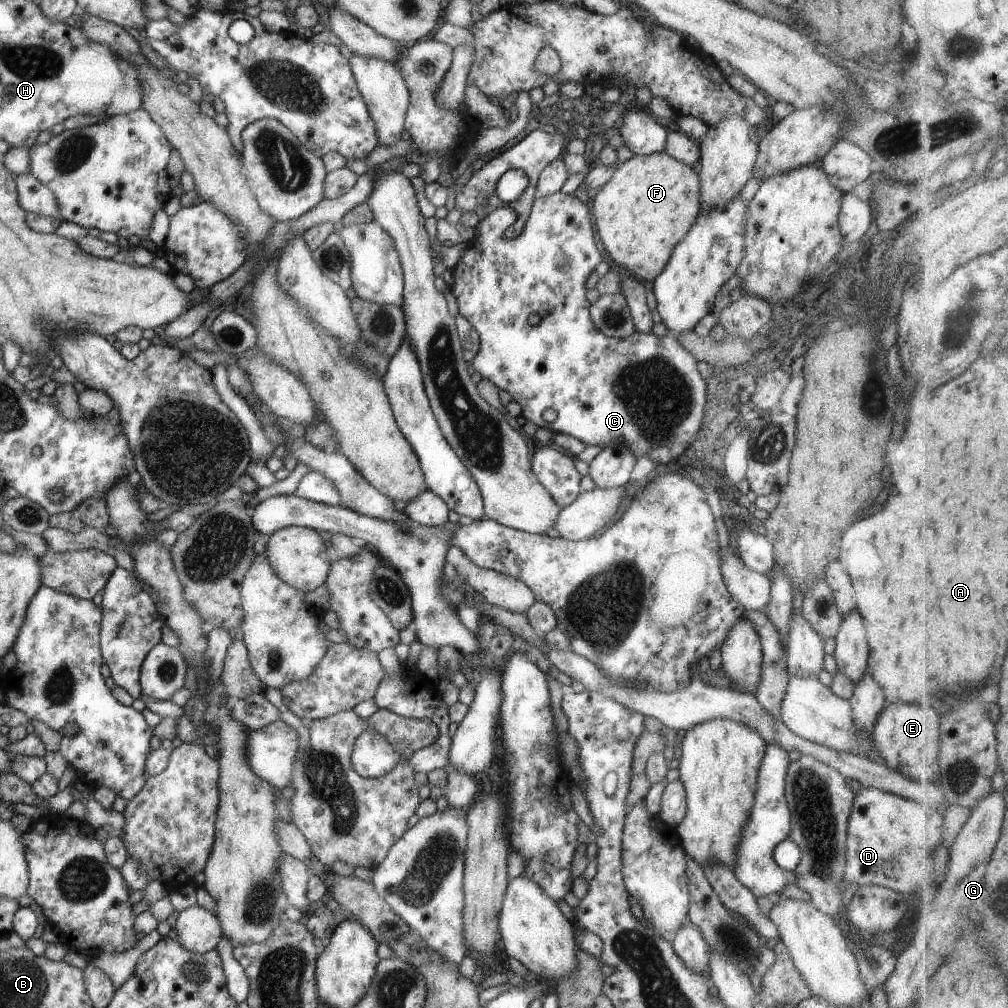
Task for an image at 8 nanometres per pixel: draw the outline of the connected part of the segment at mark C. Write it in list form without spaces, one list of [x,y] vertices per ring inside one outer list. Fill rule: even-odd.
[[[556,192],[552,195],[542,196],[534,200],[532,209],[522,234],[517,238],[506,240],[502,234],[515,222],[515,211],[502,206],[486,214],[486,218],[479,220],[475,227],[476,234],[472,241],[468,241],[468,250],[460,258],[460,262],[451,269],[454,283],[450,289],[458,301],[459,314],[462,315],[478,332],[480,336],[480,351],[472,365],[484,379],[490,380],[499,390],[504,390],[512,396],[522,407],[520,420],[522,422],[532,422],[538,428],[548,428],[552,432],[563,433],[578,439],[586,445],[597,445],[608,447],[613,444],[626,446],[638,458],[643,456],[651,458],[655,464],[666,465],[667,463],[683,460],[691,455],[691,445],[695,440],[702,438],[705,417],[706,403],[706,382],[698,372],[696,364],[698,360],[684,350],[677,340],[669,333],[664,337],[658,337],[653,332],[650,334],[638,334],[634,332],[631,336],[616,339],[605,336],[591,320],[591,303],[586,298],[586,282],[588,277],[596,270],[602,261],[602,254],[596,246],[594,238],[594,228],[592,228],[591,205],[584,204],[573,194],[563,194]],[[537,314],[540,317],[540,323],[536,326],[528,324],[528,317]],[[553,409],[557,413],[554,422],[546,422],[542,418],[543,412]]]

